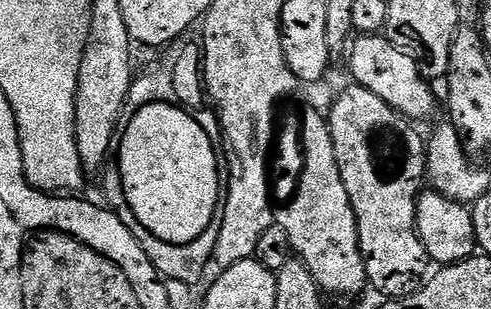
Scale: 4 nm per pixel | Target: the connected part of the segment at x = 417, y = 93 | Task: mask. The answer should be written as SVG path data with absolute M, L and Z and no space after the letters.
M358 35L349 50L349 72L357 79L354 80L356 87L365 88L371 94L379 94L387 106L391 106L410 122L425 120L432 114L433 92L429 89L432 88L430 81L424 80L415 62L411 62L411 58L407 58L407 54L386 40L384 35Z

